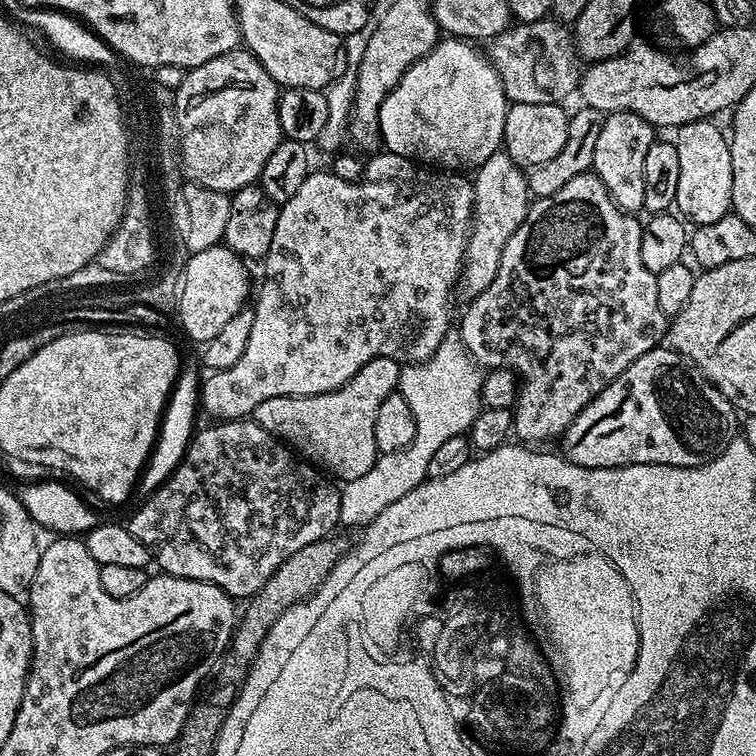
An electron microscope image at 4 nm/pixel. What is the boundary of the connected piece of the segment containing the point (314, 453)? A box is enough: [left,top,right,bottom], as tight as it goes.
[254,358,401,481]

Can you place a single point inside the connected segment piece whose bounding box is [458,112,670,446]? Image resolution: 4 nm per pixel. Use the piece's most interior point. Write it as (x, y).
(572, 306)

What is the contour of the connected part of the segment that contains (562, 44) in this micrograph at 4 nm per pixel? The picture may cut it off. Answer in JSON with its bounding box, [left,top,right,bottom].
[486,18,582,104]

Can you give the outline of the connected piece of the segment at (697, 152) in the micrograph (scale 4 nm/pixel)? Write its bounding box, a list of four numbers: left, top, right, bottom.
[674,119,734,225]

